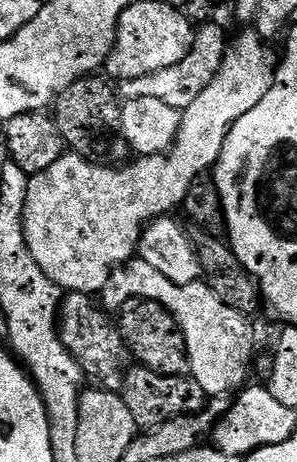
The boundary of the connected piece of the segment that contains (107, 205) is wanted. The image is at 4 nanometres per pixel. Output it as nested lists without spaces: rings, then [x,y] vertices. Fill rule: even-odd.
[[[247,31],[248,32],[242,33],[233,44],[231,41],[231,43],[225,47],[222,66],[218,70],[218,74],[214,74],[214,82],[210,82],[210,86],[206,86],[206,90],[198,96],[194,104],[182,112],[180,130],[176,135],[176,142],[163,156],[141,156],[120,167],[98,164],[94,160],[87,160],[84,156],[65,154],[58,158],[55,164],[50,166],[48,170],[42,170],[41,173],[28,176],[28,189],[24,195],[24,237],[26,238],[26,246],[30,250],[34,262],[38,262],[38,266],[42,266],[42,274],[46,274],[46,278],[50,278],[65,293],[103,293],[106,282],[114,269],[121,264],[125,264],[127,260],[133,259],[133,257],[137,255],[140,246],[140,236],[143,234],[144,229],[147,228],[153,220],[158,220],[162,216],[169,215],[169,213],[173,211],[171,208],[176,208],[179,204],[181,207],[181,205],[187,201],[188,191],[192,189],[193,184],[195,184],[197,180],[201,179],[201,177],[207,173],[204,171],[206,171],[207,168],[208,171],[215,169],[216,159],[222,154],[222,146],[226,142],[226,138],[230,134],[234,122],[238,122],[238,118],[242,118],[242,114],[250,114],[250,110],[254,110],[254,106],[258,106],[258,102],[262,102],[262,98],[266,98],[266,94],[270,94],[278,67],[277,53],[272,53],[271,50],[264,45],[267,43],[265,43],[261,37],[257,36],[255,31]]]

